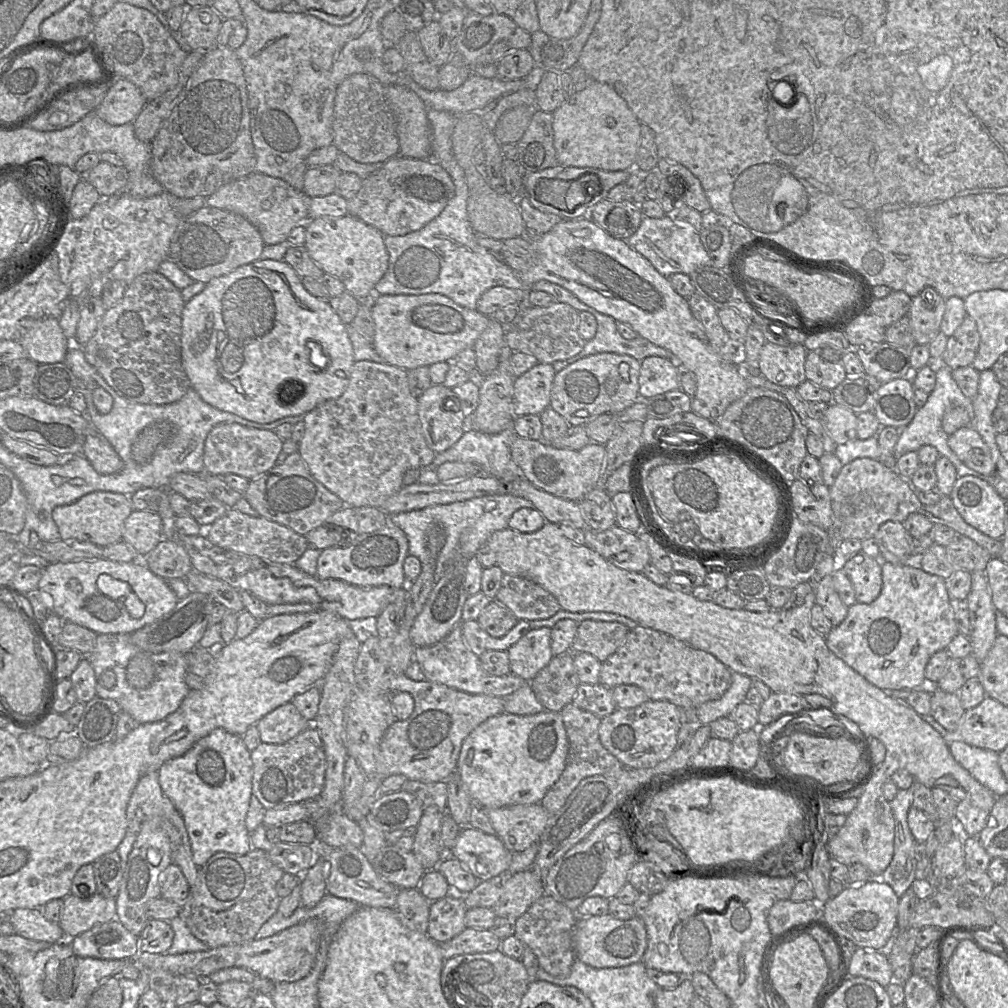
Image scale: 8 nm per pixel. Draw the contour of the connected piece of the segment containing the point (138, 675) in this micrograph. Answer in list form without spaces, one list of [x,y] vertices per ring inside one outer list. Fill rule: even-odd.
[[[99,634],[93,651],[83,656],[94,669],[96,695],[115,700],[122,711],[128,712],[138,724],[161,721],[180,706],[190,691],[185,682],[185,653],[142,650],[130,641],[130,634]],[[105,670],[112,670],[116,675],[116,684],[112,689],[103,686],[101,675]]]

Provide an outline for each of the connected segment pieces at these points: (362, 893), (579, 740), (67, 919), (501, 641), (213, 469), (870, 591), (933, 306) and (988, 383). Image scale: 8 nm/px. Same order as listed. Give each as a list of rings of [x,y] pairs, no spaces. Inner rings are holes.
[[[344,846],[328,850],[330,872],[326,881],[327,894],[352,900],[361,906],[395,908],[400,888],[387,882],[374,870],[360,848]]]
[[[573,703],[563,707],[560,714],[567,734],[569,748],[562,774],[540,802],[549,814],[554,814],[562,808],[567,798],[583,779],[594,775],[618,775],[623,767],[622,763],[600,742],[598,734],[600,718],[591,712],[578,708]]]
[[[98,892],[89,899],[82,899],[73,894],[69,894],[63,898],[59,925],[65,933],[65,938],[73,939],[90,930],[93,926],[109,922],[115,918],[117,918],[115,898],[106,898]]]
[[[476,620],[462,621],[460,624],[465,643],[477,656],[487,650],[507,651],[530,630],[528,621],[519,620],[507,634],[495,638],[484,631]]]
[[[238,423],[216,425],[204,444],[205,473],[215,476],[236,474],[248,480],[255,479],[276,465],[283,443],[274,431],[254,429]]]
[[[860,550],[847,560],[840,560],[837,568],[842,568],[850,579],[857,602],[871,603],[877,599],[883,583],[879,558],[872,558]]]
[[[926,287],[913,297],[907,316],[914,343],[929,345],[941,332],[946,300],[933,288]]]
[[[992,369],[980,372],[978,393],[972,400],[971,426],[981,435],[983,441],[991,448],[992,459],[996,464],[1001,452],[996,443],[993,426],[993,412],[999,405],[1001,384]]]

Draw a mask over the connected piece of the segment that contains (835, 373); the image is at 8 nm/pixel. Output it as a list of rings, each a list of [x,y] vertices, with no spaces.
[[[807,351],[805,375],[810,382],[831,391],[847,377],[841,360],[828,362],[815,351]]]

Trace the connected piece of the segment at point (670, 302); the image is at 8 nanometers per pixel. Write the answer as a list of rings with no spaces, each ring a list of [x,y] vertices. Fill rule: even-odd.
[[[583,217],[562,221],[547,233],[530,241],[535,250],[536,264],[517,273],[522,284],[531,287],[540,280],[558,284],[571,291],[584,304],[629,325],[640,337],[672,352],[678,362],[683,363],[696,377],[696,392],[692,397],[691,411],[714,422],[731,403],[747,392],[747,369],[725,361],[714,351],[702,324],[693,316],[688,300],[679,295],[669,278],[661,275],[651,262],[631,248],[626,240],[612,237],[589,217]]]

